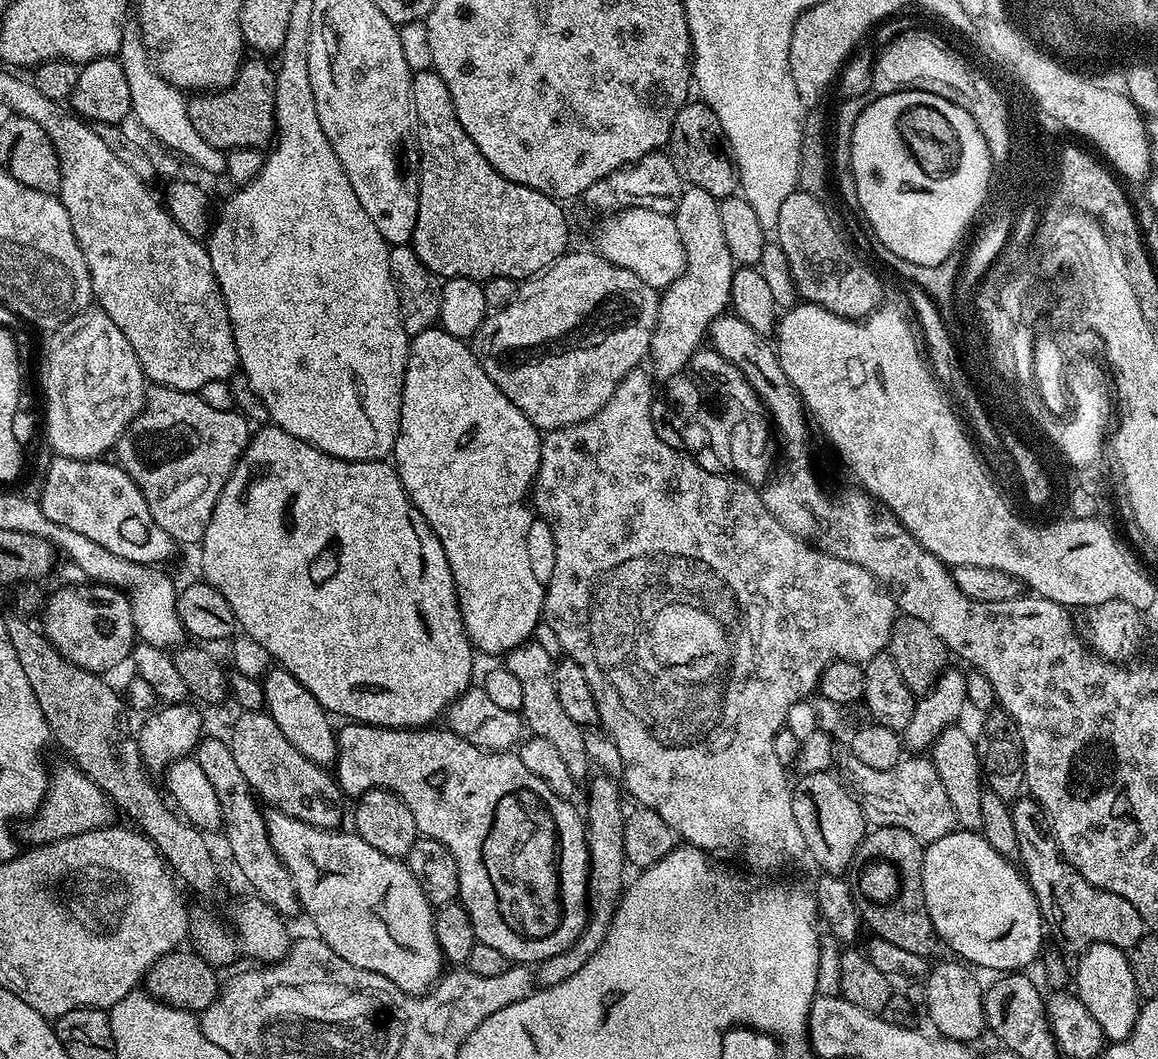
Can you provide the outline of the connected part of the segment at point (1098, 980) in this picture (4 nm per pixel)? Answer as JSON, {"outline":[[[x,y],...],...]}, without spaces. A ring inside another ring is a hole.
{"outline":[[[1090,944],[1074,964],[1075,995],[1079,996],[1082,1006],[1094,1014],[1094,1022],[1102,1026],[1105,1037],[1109,1041],[1119,1042],[1134,1030],[1136,1015],[1140,1012],[1142,997],[1134,986],[1134,974],[1130,974],[1128,957],[1125,949],[1115,948],[1109,944]]]}

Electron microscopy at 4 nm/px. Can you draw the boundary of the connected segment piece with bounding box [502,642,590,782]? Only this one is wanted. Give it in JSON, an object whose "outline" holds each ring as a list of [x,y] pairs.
{"outline":[[[529,642],[510,650],[503,657],[502,664],[510,670],[510,674],[514,674],[514,678],[518,678],[518,683],[522,686],[520,712],[527,731],[531,735],[546,738],[546,742],[551,742],[558,749],[572,778],[578,782],[587,781],[590,771],[588,772],[588,744],[584,741],[585,729],[576,724],[574,718],[568,717],[566,710],[562,710],[562,702],[558,702],[558,686],[554,682],[556,660],[546,654],[542,646]]]}

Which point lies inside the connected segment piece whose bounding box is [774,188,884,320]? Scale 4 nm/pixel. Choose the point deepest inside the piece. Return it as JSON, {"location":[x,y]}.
{"location":[826,271]}

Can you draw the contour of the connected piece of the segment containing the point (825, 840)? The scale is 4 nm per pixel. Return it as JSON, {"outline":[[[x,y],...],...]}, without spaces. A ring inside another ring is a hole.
{"outline":[[[826,771],[800,776],[798,782],[792,784],[792,809],[798,822],[798,830],[802,830],[807,855],[812,855],[813,862],[820,867],[819,871],[824,874],[844,874],[852,865],[858,846],[864,841],[866,821],[864,812],[860,809],[860,801],[845,787],[839,775],[832,775],[831,771]]]}

